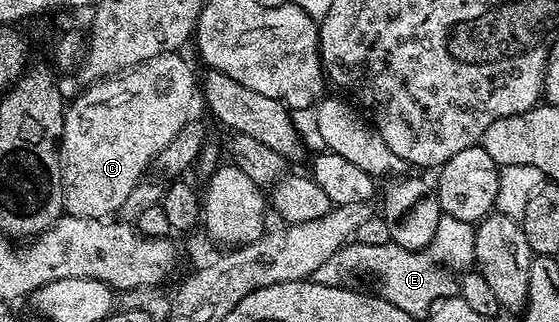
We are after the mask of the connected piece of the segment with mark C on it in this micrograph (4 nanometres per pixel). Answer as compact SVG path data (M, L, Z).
M178 53L169 55L157 55L148 61L144 61L140 65L130 68L129 71L123 71L122 74L113 76L108 79L101 79L99 83L91 83L85 88L83 95L78 95L74 99L74 104L65 108L66 120L62 126L62 141L60 144L60 154L62 156L62 202L65 210L69 214L76 217L92 217L93 219L105 219L113 216L122 208L124 201L128 197L128 193L132 193L132 189L138 183L143 182L146 166L153 164L158 158L160 149L164 149L164 145L168 145L168 141L172 141L172 137L176 137L186 120L191 118L192 111L190 106L196 101L196 75L194 79L194 71L188 64L182 60L183 56Z

